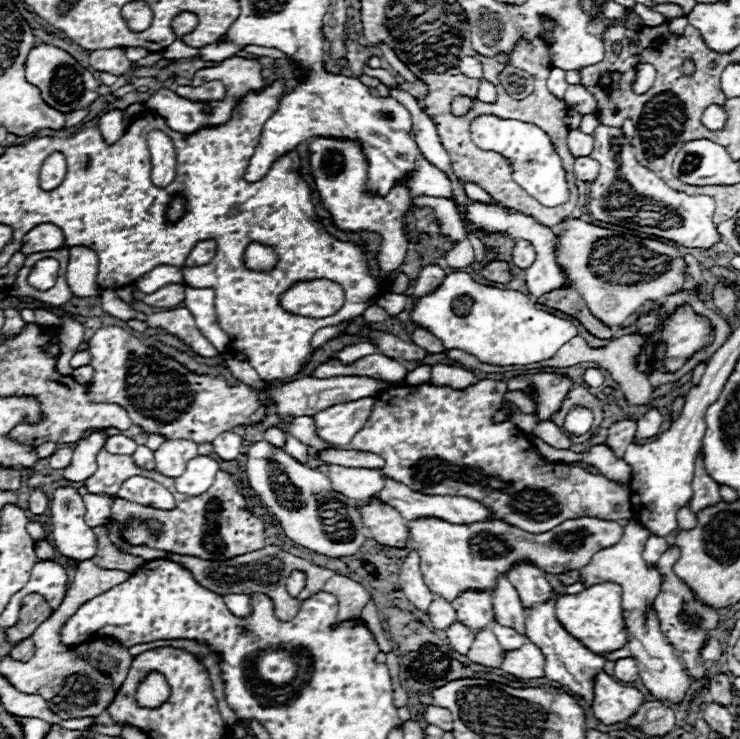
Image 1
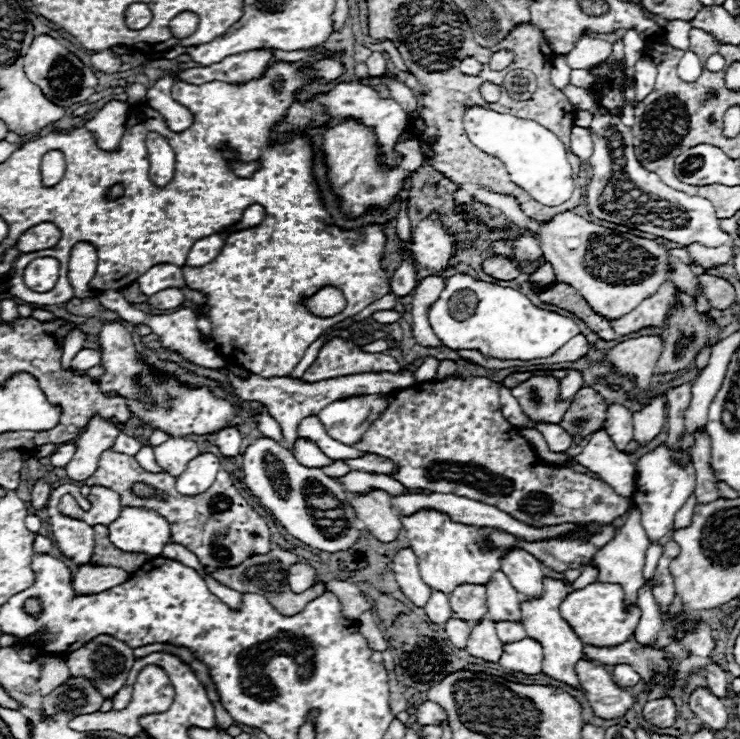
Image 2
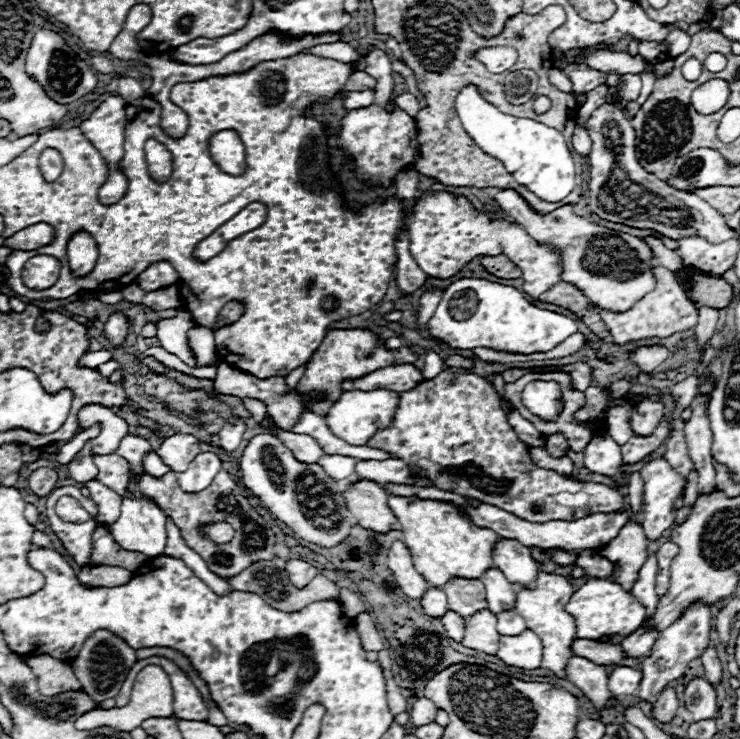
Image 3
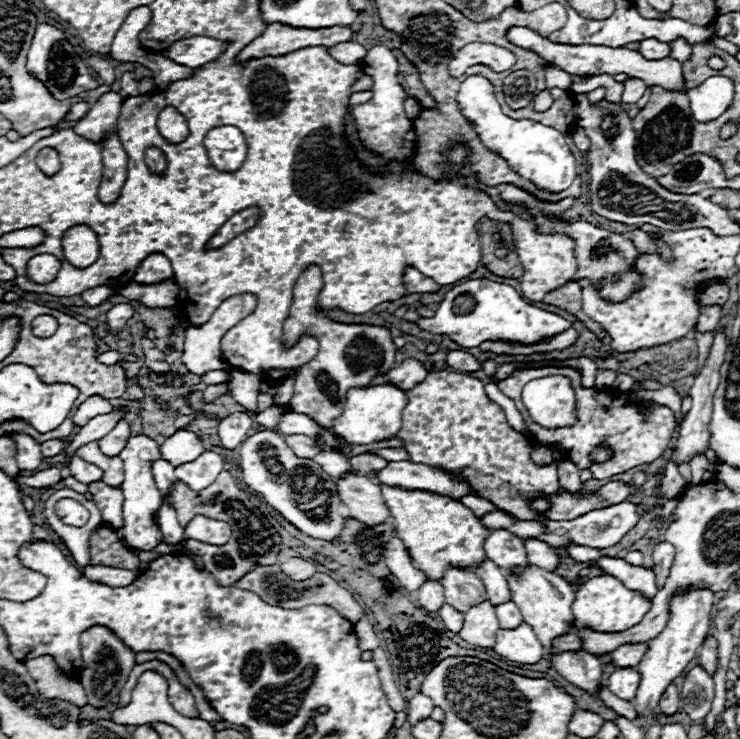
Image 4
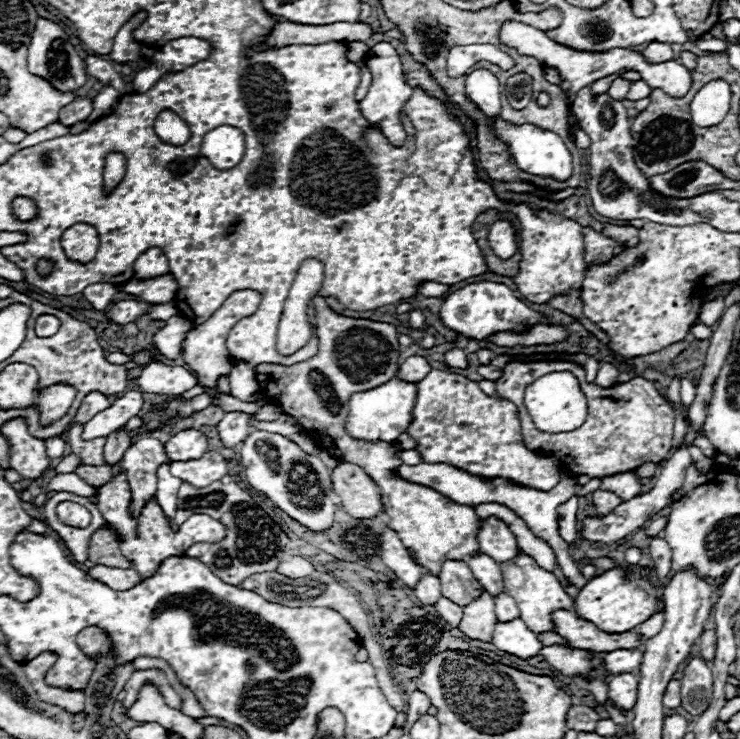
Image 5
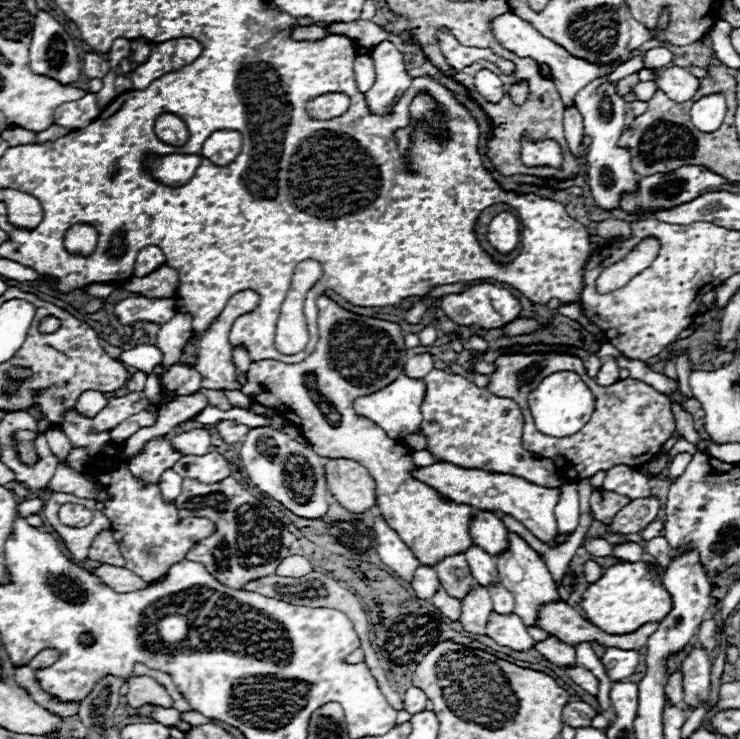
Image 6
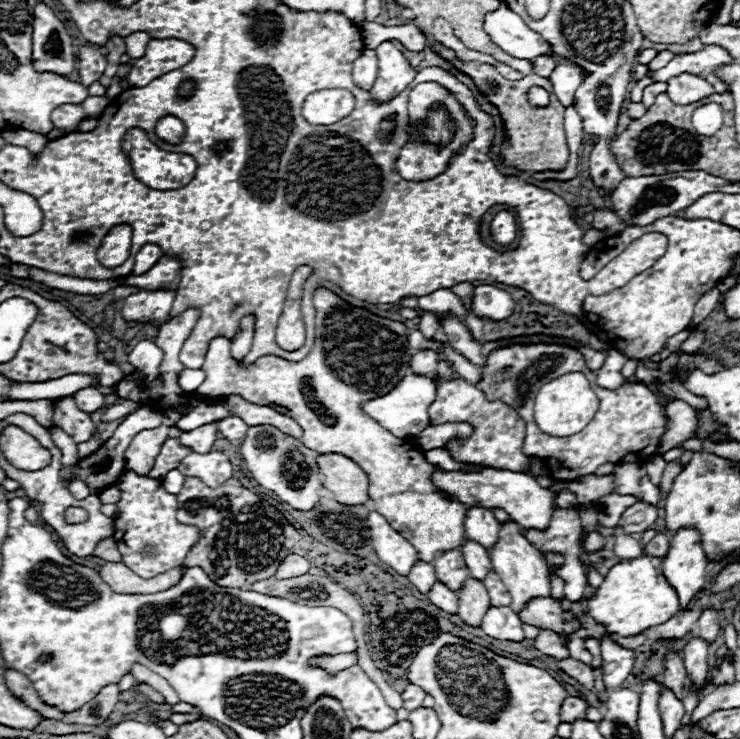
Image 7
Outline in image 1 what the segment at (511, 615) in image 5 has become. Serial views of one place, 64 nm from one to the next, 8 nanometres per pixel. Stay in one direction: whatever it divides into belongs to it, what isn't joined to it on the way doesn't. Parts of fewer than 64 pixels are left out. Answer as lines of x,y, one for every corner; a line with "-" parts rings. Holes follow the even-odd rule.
492,624
492,632
496,634
496,638
498,638
498,642
500,642
500,646
502,646
504,650
522,648
524,642
526,642
524,636
520,636
518,632
512,632
512,628
504,628
504,626
500,626
500,624

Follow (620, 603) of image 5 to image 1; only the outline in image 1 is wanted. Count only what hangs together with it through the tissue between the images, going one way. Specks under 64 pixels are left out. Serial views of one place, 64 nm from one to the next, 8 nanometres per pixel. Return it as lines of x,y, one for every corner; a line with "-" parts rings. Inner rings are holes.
596,584
574,596
560,596
556,600
556,618
566,628
566,632
580,640
590,652
606,656
626,644
626,626
622,620
620,596
622,588
616,584

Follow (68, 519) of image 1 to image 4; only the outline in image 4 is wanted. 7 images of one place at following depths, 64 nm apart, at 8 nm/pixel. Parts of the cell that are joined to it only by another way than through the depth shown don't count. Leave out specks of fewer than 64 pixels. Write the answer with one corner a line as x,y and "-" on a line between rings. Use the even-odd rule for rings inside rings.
56,490
56,492
46,500
46,510
44,510
44,514
46,514
46,524
62,538
62,542
64,542
66,548
70,550
72,558
74,558
80,566
88,566
88,564
90,564
90,544
88,544
90,534
102,524
102,516
100,516
96,504
94,504
92,500
88,500
88,498
86,498
84,494
80,494
80,492
74,492
74,490
-
60,498
74,498
74,500
78,500
84,508
88,508
88,512
90,512
88,524
84,524
84,526
78,528
78,526
68,526
68,524
60,522
60,518
58,518
56,512
54,512
54,504
56,504

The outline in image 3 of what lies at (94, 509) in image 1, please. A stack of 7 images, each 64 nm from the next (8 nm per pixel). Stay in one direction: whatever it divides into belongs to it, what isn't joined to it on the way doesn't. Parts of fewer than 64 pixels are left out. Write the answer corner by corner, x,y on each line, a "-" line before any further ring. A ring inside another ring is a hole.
92,480
86,484
86,488
90,490
90,500
94,500
98,514
96,514
96,522
100,524
112,524
118,520
120,516
120,506
122,506
122,498
110,490
108,486

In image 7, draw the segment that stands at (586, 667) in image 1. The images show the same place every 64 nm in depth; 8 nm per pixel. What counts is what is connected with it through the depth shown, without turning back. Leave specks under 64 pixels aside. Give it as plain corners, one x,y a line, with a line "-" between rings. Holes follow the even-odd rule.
506,522
502,524
500,538
496,546
490,550
492,556
492,566
494,572
500,576
504,586
508,588
512,596
512,610
520,612
532,598
548,598
550,596
550,576
548,576
548,566
542,558
542,554
518,532
516,522

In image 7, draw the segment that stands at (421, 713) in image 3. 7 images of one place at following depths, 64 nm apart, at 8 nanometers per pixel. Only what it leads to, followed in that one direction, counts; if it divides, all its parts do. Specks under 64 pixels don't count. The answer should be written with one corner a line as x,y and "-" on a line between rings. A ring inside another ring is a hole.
408,684
408,686
404,688
404,692
402,692
404,708
410,710
410,712
416,710
416,708
420,708
422,702
424,702
424,698
426,698
426,692
424,692
420,686
414,686
414,684

